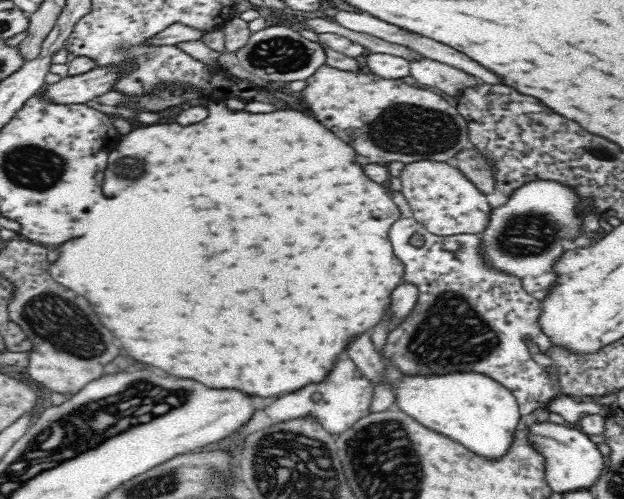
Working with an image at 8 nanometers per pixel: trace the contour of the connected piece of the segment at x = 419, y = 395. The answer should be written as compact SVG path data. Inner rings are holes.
M451 372L441 375L403 374L394 382L394 407L405 412L420 424L442 433L444 436L462 444L477 456L498 460L506 456L513 443L513 434L522 414L515 396L500 382L478 372Z

